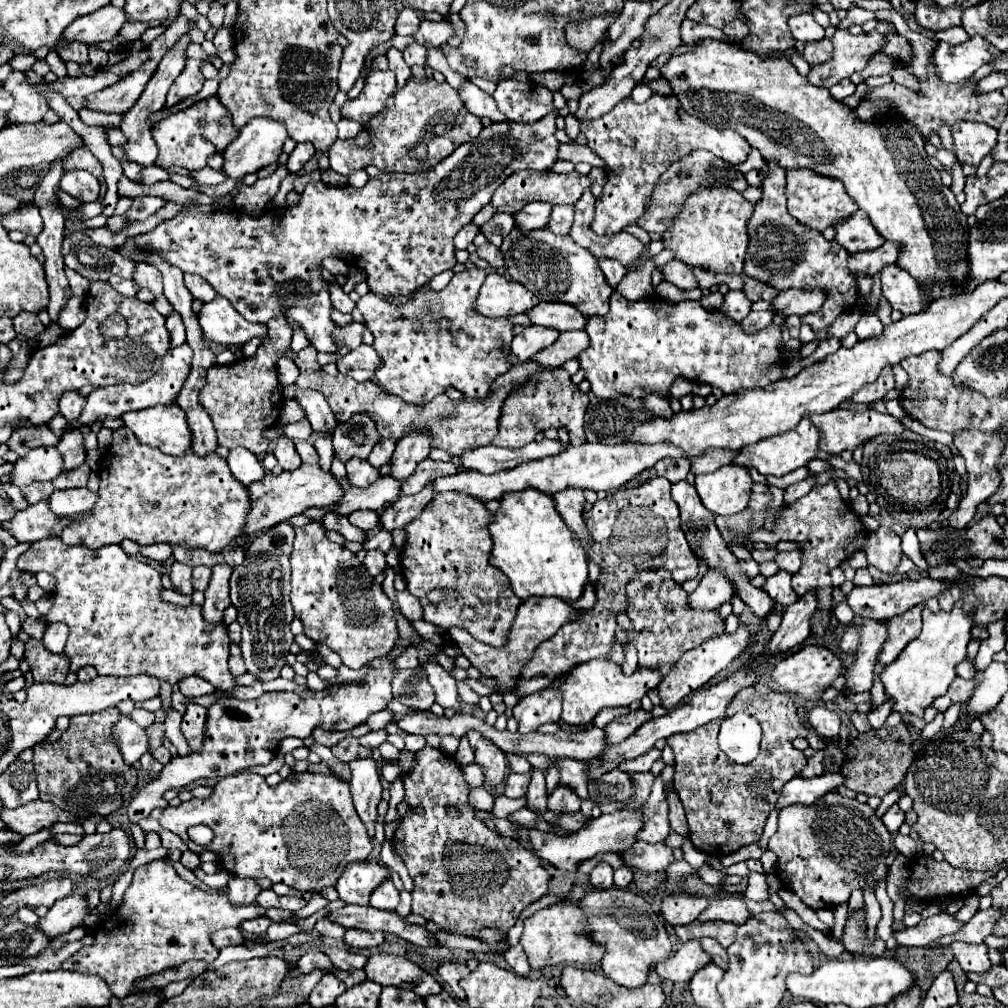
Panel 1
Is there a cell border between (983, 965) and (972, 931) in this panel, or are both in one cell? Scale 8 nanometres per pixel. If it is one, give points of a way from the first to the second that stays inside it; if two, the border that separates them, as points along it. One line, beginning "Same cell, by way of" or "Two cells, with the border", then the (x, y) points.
Two cells, with the border (949, 946), (949, 944), (952, 944), (956, 941), (971, 944), (983, 944)

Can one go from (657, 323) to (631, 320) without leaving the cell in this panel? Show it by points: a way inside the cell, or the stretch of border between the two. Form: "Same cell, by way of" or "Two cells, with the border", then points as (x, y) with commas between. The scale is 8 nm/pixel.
Same cell, by way of (632, 314)

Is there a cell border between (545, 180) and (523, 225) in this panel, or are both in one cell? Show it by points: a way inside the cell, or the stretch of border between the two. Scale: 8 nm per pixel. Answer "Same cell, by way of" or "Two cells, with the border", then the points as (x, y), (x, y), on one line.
Two cells, with the border (514, 216), (516, 213), (518, 213), (518, 211), (521, 211), (528, 203), (544, 202), (552, 204), (553, 206)

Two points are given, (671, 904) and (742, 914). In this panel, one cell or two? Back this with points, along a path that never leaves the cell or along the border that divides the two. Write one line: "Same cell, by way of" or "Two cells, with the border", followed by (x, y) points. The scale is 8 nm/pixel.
Two cells, with the border (697, 920), (697, 918), (700, 916), (700, 913), (702, 913), (702, 911), (704, 911), (704, 909), (706, 909), (708, 905), (710, 905), (711, 898)

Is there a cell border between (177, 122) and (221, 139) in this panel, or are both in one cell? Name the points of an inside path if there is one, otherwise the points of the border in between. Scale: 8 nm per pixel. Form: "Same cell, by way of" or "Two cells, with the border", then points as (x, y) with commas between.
Two cells, with the border (217, 152), (217, 147), (214, 147), (212, 143), (204, 139), (199, 126), (199, 120), (216, 122), (230, 115)

